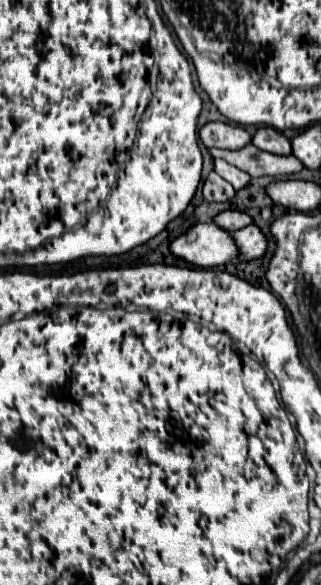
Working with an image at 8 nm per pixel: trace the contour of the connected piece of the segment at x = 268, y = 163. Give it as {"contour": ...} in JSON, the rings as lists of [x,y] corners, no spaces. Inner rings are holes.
{"contour":[[[247,144],[239,150],[221,150],[221,148],[209,148],[213,158],[223,158],[225,162],[237,166],[239,170],[247,172],[249,176],[289,176],[299,170],[303,170],[303,164],[295,160],[295,156],[277,156],[263,152],[255,148],[253,144]]]}

